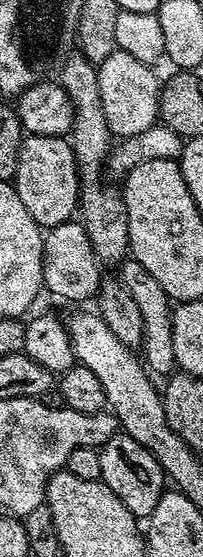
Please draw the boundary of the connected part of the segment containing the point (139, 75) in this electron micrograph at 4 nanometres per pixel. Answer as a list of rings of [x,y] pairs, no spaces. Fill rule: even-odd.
[[[115,49],[104,63],[96,66],[100,83],[100,103],[104,107],[104,119],[115,138],[125,139],[148,131],[158,120],[158,95],[160,80],[151,66],[128,55],[128,51]]]

